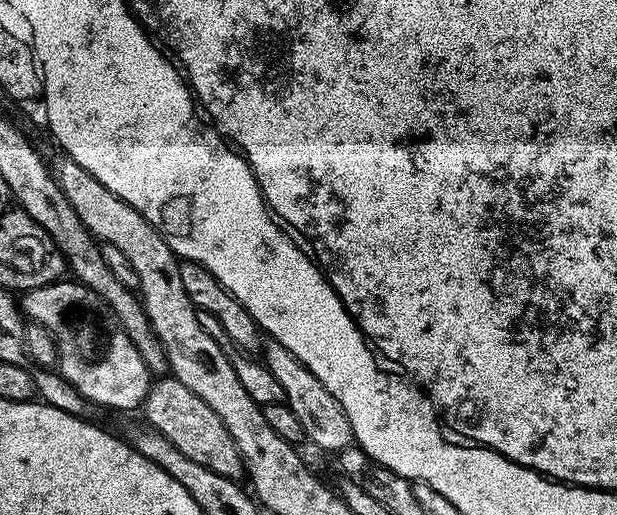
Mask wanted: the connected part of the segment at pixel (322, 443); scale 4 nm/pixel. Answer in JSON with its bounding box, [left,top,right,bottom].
[261,340,352,452]

